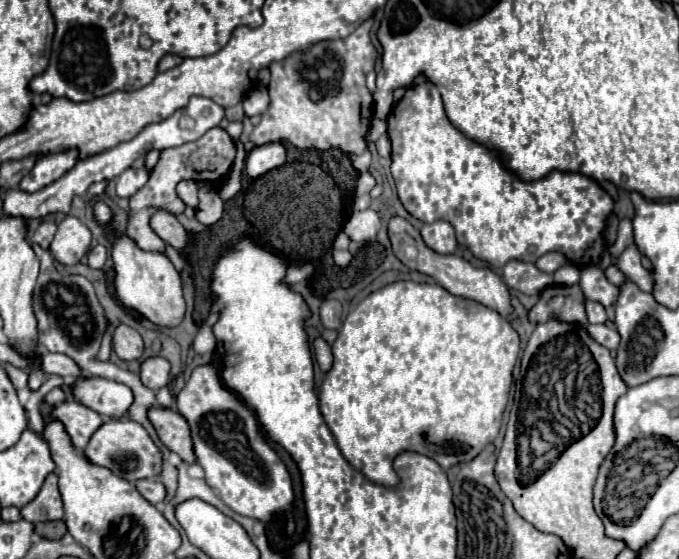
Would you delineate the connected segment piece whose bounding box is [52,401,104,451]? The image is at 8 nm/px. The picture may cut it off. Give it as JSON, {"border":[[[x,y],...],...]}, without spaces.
{"border":[[[66,401],[58,407],[54,407],[52,417],[60,419],[68,431],[68,435],[72,437],[72,443],[76,445],[76,449],[84,449],[84,445],[88,445],[92,433],[96,433],[96,429],[104,423],[102,415],[98,415],[96,411],[88,409],[86,405],[78,403],[78,401]]]}

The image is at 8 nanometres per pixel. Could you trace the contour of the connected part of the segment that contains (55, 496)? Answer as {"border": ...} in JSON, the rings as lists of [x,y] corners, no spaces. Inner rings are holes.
{"border":[[[50,473],[36,495],[34,501],[30,501],[26,507],[22,507],[22,517],[30,523],[38,521],[58,521],[64,519],[64,509],[62,509],[62,497],[58,491],[58,475]]]}

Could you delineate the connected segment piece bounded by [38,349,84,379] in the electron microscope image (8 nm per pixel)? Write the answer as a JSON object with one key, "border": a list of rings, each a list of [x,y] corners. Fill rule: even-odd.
{"border":[[[38,349],[38,351],[40,351],[44,373],[56,373],[56,375],[62,375],[62,377],[72,377],[72,379],[84,377],[84,371],[68,355],[48,353],[46,349]]]}

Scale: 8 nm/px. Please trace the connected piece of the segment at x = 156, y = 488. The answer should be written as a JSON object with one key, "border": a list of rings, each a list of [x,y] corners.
{"border":[[[140,479],[136,481],[138,491],[144,499],[148,499],[152,505],[158,505],[166,499],[166,487],[158,479]]]}

